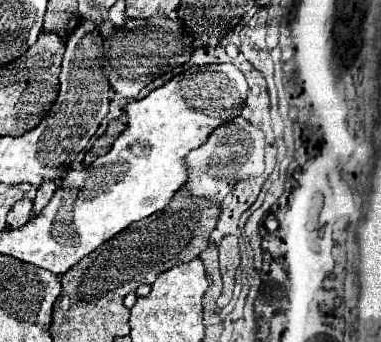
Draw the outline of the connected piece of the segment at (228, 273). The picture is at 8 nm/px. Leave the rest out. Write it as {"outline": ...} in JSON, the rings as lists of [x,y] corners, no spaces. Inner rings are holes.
{"outline":[[[225,236],[219,244],[219,264],[221,264],[221,276],[223,276],[223,292],[217,300],[219,308],[225,308],[231,302],[233,288],[235,288],[235,272],[241,262],[239,252],[239,238],[237,236]]]}

